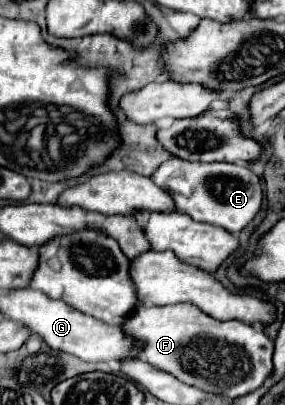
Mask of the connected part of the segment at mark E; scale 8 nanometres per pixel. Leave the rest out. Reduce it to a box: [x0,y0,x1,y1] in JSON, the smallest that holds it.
[151,157,263,235]

